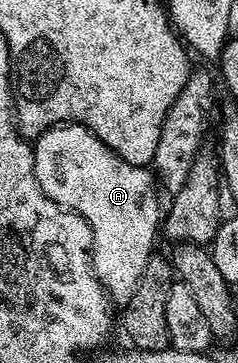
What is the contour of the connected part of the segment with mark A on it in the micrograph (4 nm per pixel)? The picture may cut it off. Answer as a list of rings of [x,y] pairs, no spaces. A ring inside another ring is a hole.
[[[62,124],[45,130],[32,143],[35,160],[35,176],[39,180],[39,188],[52,202],[72,210],[87,220],[93,233],[93,271],[104,290],[109,286],[109,244],[117,246],[117,288],[109,293],[110,299],[118,307],[124,308],[131,300],[139,280],[143,276],[143,268],[147,268],[147,260],[154,253],[153,241],[159,238],[159,210],[157,214],[157,190],[153,187],[153,178],[146,167],[136,166],[123,160],[103,140],[99,140],[86,126]]]

